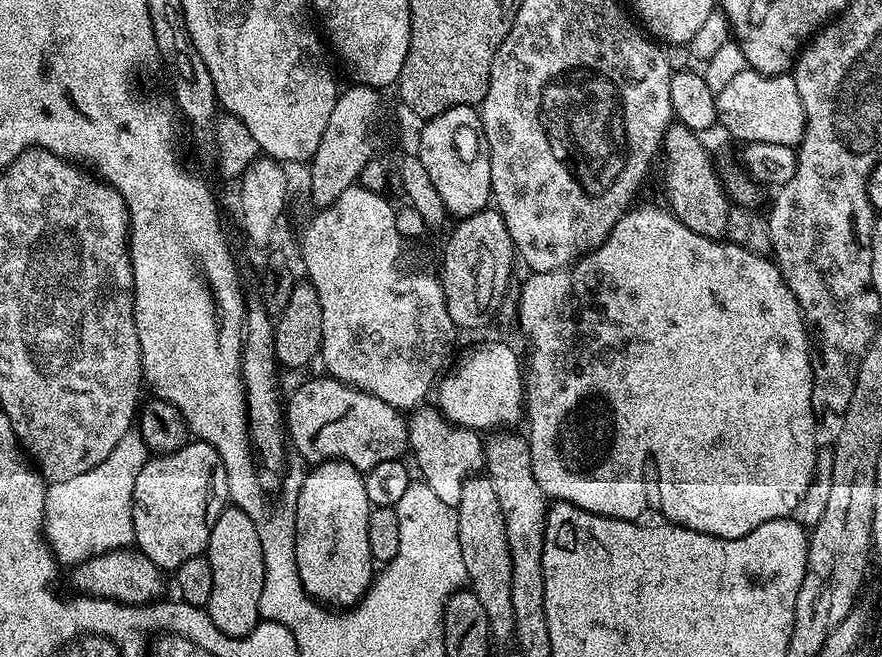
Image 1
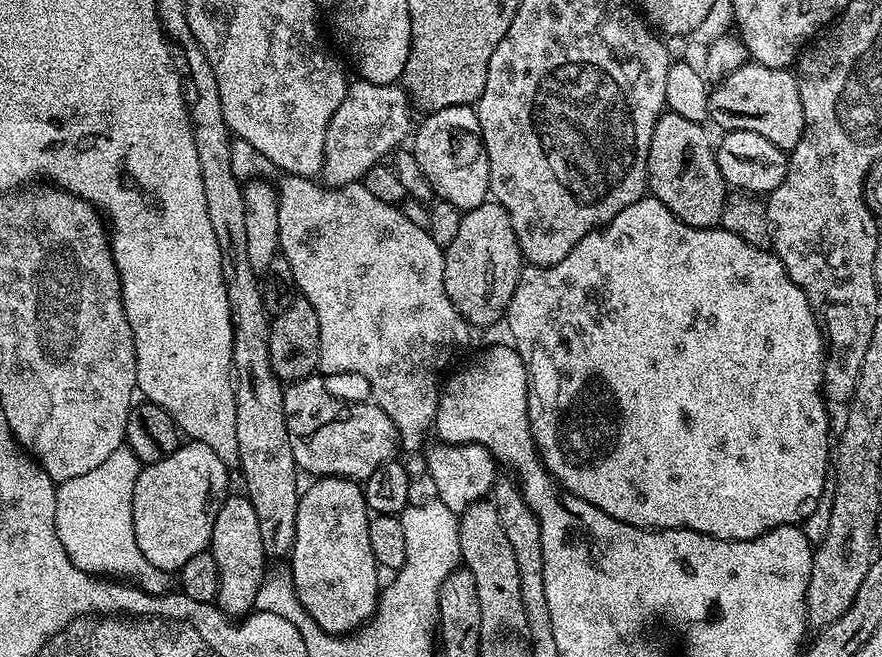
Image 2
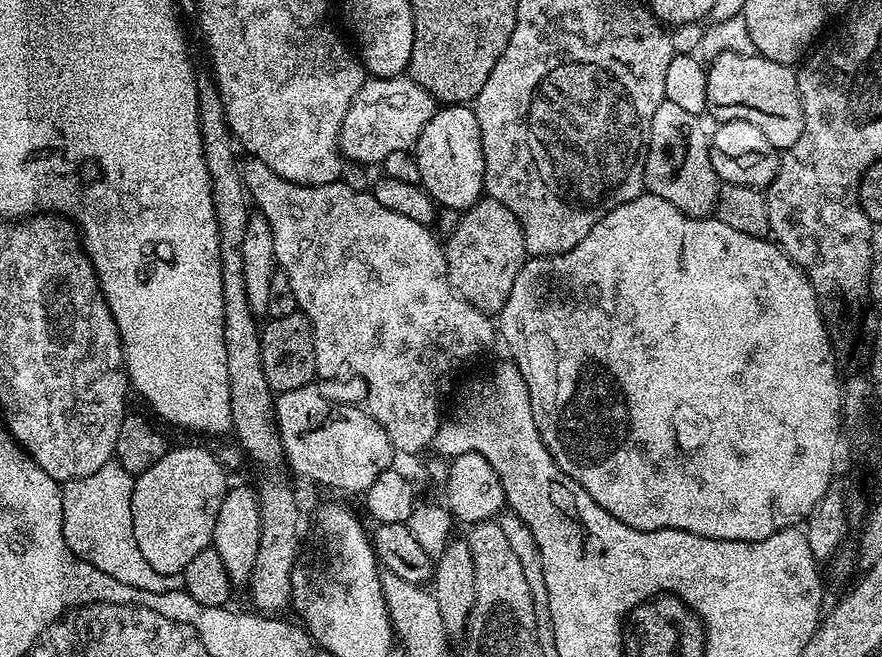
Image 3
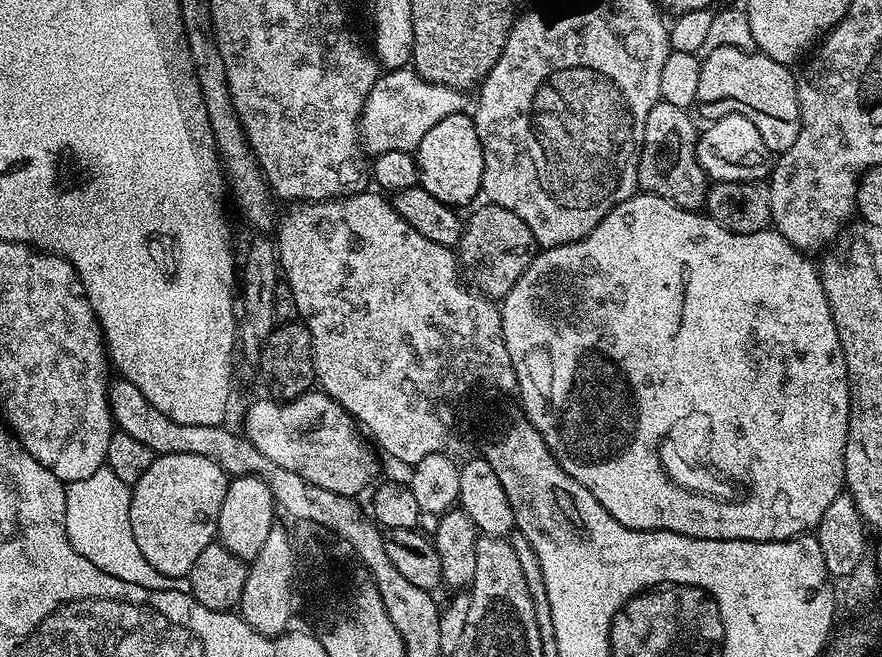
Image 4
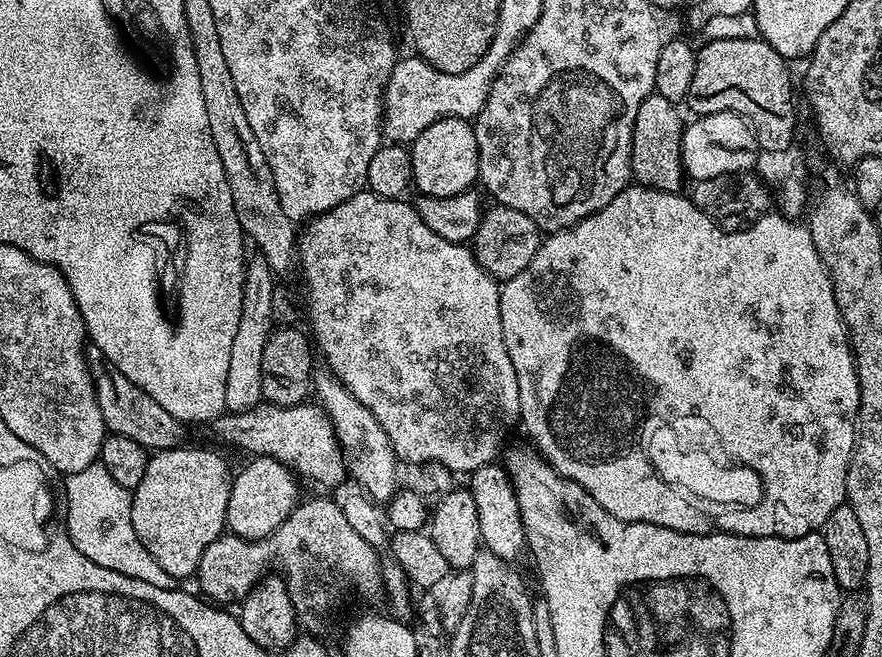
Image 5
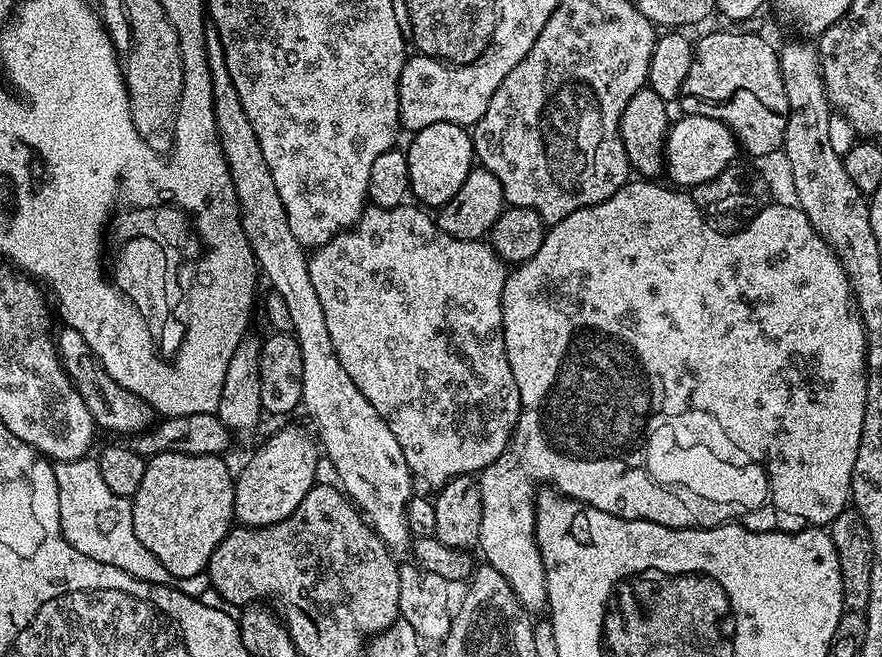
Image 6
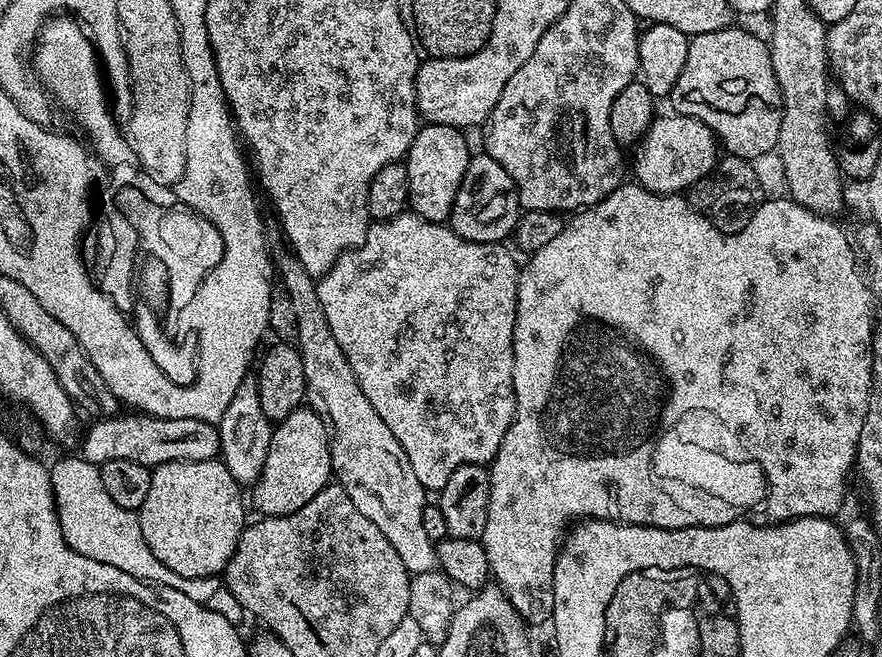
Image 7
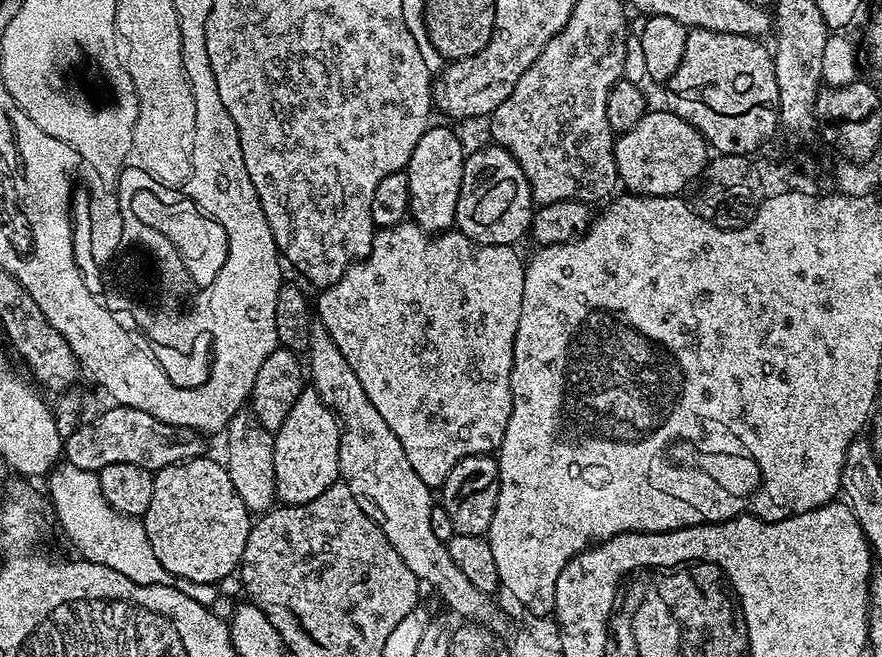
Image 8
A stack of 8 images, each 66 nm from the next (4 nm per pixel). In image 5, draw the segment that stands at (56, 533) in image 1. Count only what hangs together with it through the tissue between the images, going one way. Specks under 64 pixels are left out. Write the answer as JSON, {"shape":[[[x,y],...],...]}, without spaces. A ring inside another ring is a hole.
{"shape":[[[94,463],[86,466],[84,470],[67,473],[62,480],[62,504],[68,507],[66,512],[66,527],[68,537],[90,558],[90,562],[98,562],[98,566],[106,566],[106,570],[118,570],[118,574],[126,574],[126,578],[138,578],[138,582],[150,582],[150,586],[162,586],[162,590],[174,590],[179,587],[182,594],[200,596],[200,583],[195,578],[184,578],[179,581],[177,577],[166,574],[158,562],[154,562],[154,554],[142,546],[138,534],[134,534],[134,522],[132,521],[132,493],[127,488],[118,486],[114,477],[106,471],[106,466]]]}

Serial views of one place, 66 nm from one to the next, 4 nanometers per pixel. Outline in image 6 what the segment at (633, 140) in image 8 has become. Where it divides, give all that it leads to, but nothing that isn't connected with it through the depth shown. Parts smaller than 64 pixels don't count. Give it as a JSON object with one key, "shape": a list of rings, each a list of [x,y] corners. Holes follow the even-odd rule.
{"shape":[[[705,116],[679,117],[681,120],[668,129],[668,138],[664,142],[664,166],[666,176],[673,185],[684,190],[691,190],[702,182],[710,182],[722,170],[733,167],[732,160],[738,153],[738,141],[735,133],[721,120]]]}

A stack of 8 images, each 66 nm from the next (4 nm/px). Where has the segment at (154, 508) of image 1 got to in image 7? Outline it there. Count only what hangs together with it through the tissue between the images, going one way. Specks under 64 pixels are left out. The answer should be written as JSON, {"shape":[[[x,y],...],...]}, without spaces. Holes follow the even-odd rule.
{"shape":[[[219,459],[206,462],[179,460],[159,464],[152,469],[146,502],[142,502],[138,509],[142,538],[146,538],[146,546],[154,550],[154,558],[158,558],[158,562],[170,566],[170,570],[174,570],[174,574],[182,574],[182,578],[219,577],[228,565],[228,559],[234,554],[240,531],[246,527],[246,500],[245,497],[244,500],[240,497],[240,492],[241,485],[236,483],[230,470],[226,470],[226,466]]]}

